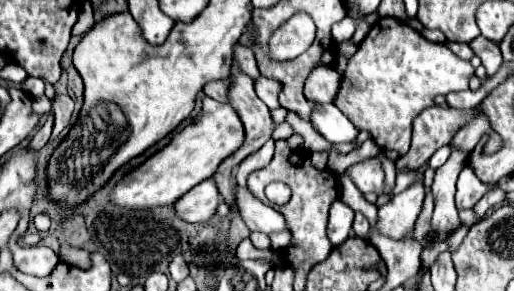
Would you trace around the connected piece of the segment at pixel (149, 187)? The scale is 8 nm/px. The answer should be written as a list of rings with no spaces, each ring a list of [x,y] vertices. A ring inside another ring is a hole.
[[[209,97],[203,99],[203,107],[197,119],[177,133],[167,147],[157,155],[149,157],[141,167],[131,171],[123,181],[119,181],[111,193],[113,203],[121,207],[155,207],[173,205],[187,191],[191,191],[201,181],[213,177],[219,163],[233,155],[243,143],[243,127],[235,109],[227,103],[217,103]]]

